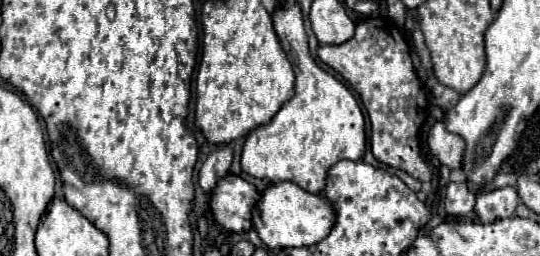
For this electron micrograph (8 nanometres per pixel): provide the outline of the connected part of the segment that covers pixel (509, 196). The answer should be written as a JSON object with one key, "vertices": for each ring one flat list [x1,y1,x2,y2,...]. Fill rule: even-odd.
{"vertices":[[507,186,507,188,497,188,497,190,479,194,473,212,481,224,489,224,495,220,511,218,515,214,517,204,519,204,517,190]]}

